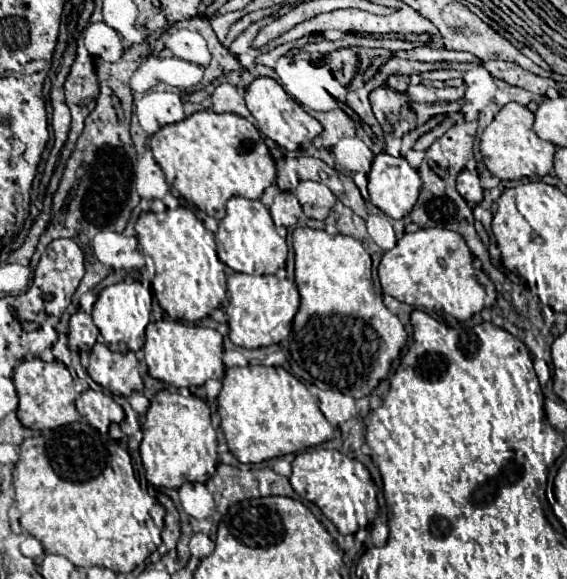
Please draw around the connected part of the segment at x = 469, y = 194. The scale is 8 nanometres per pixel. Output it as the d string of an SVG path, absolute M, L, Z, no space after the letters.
M462 171L456 179L456 187L458 187L458 193L470 203L470 205L476 205L482 201L482 193L484 189L480 187L480 179L476 173L470 173L470 171Z

